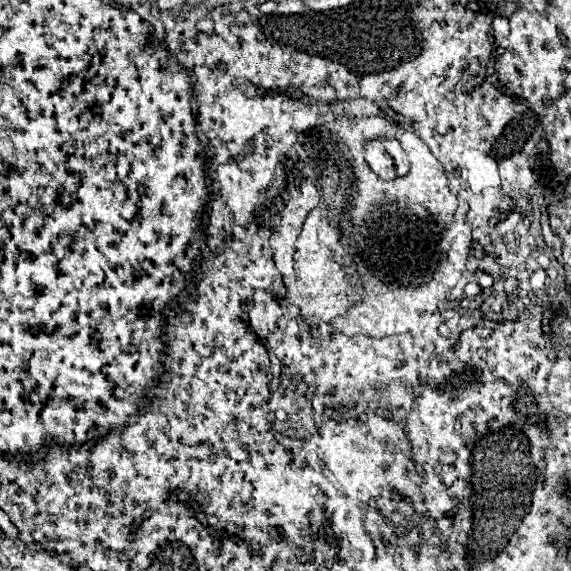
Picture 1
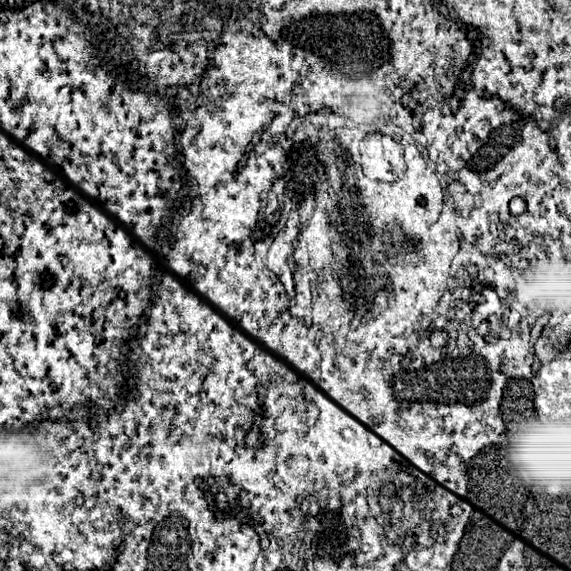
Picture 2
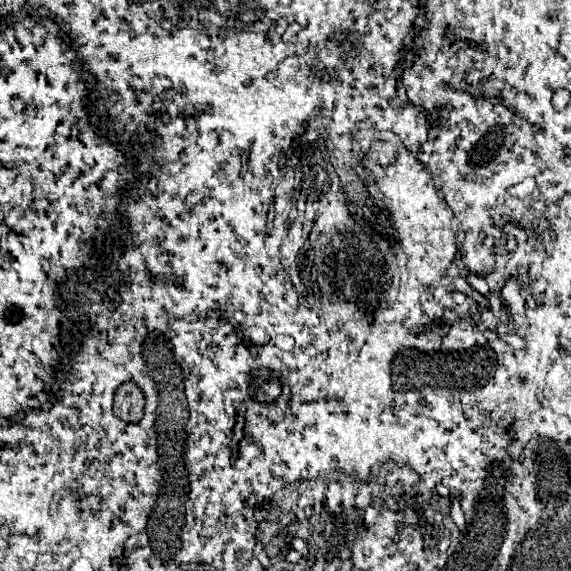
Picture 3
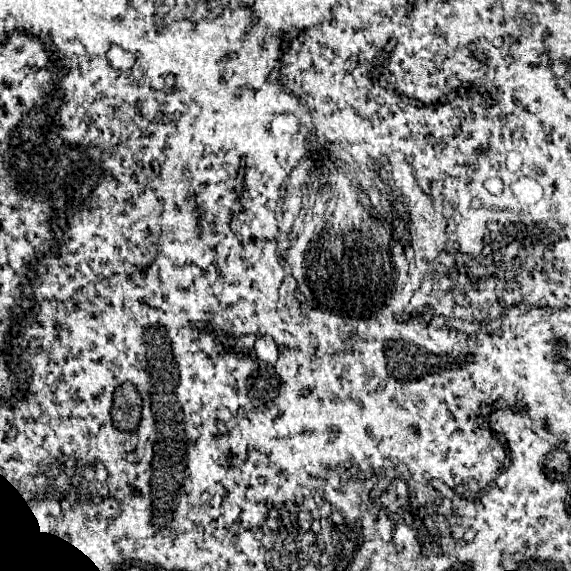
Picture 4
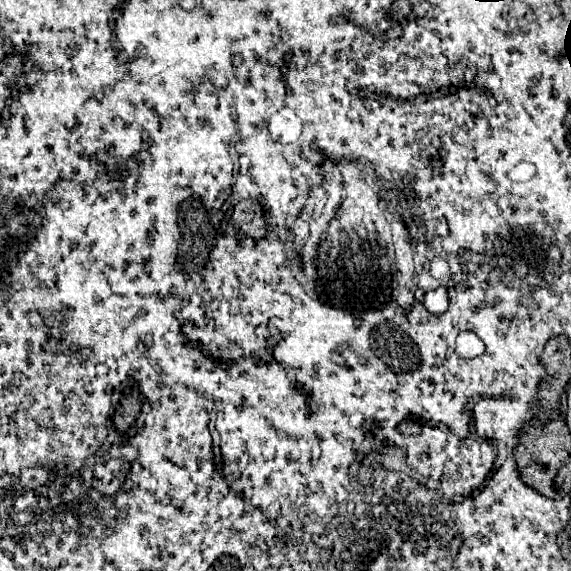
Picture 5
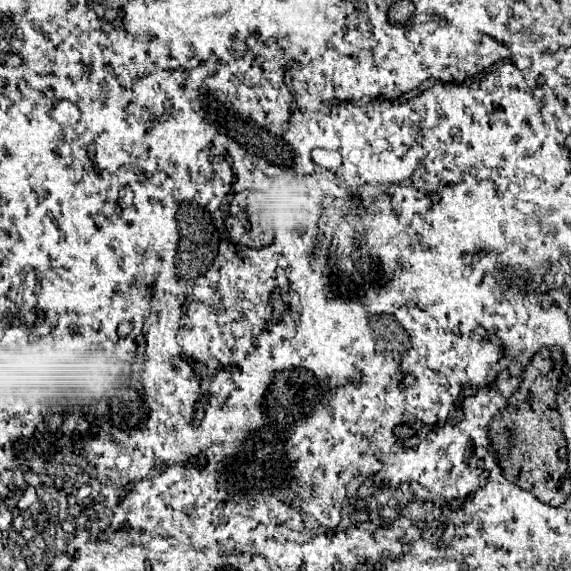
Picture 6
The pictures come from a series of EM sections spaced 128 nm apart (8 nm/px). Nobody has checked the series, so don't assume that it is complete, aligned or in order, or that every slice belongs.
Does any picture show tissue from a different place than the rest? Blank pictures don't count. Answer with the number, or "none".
none

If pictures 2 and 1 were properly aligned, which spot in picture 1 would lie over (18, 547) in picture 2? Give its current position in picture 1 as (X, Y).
(15, 551)

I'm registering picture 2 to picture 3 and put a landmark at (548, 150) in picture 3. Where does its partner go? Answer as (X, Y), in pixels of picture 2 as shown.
(545, 154)

